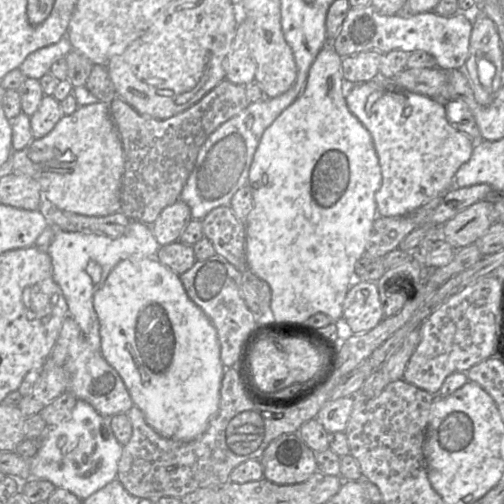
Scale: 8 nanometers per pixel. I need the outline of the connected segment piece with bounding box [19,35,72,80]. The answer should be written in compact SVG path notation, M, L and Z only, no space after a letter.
M65 35L59 42L29 54L20 65L19 70L26 78L39 80L46 73L49 73L50 67L55 60L65 57L71 50L71 43Z

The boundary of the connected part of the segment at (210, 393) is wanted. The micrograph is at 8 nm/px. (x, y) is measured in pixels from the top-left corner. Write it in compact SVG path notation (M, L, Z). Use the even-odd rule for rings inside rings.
M155 257L124 259L111 270L104 284L95 292L93 307L100 324L100 352L120 375L133 404L142 411L149 426L162 437L177 441L192 441L201 436L219 410L220 387L225 367L220 359L217 331L205 313L188 297L179 275L165 267Z

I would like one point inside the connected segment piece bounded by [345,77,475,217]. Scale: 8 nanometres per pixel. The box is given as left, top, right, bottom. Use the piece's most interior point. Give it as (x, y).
(419, 151)

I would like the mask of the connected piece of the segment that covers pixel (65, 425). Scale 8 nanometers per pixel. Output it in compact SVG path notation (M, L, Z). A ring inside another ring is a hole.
M78 399L71 415L58 425L49 427L40 439L39 450L30 459L31 478L50 481L56 488L66 489L84 500L117 479L122 450L123 445L112 431L110 418Z

